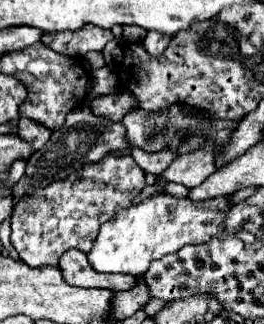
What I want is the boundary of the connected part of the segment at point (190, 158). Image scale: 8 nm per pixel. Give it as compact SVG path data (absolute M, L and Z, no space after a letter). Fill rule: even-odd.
M207 141L205 149L179 155L161 175L157 175L157 181L161 183L181 183L187 189L193 189L201 185L211 173L215 173L217 167L213 165L213 143Z

